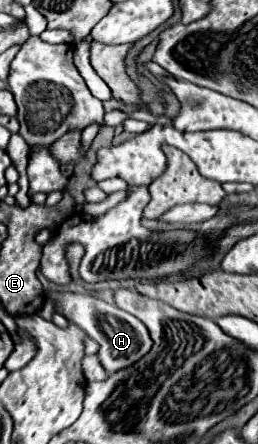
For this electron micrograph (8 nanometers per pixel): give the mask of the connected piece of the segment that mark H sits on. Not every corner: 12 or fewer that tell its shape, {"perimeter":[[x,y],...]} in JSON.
{"perimeter":[[50,291],[56,313],[100,345],[108,373],[152,347],[142,321],[92,295]]}

